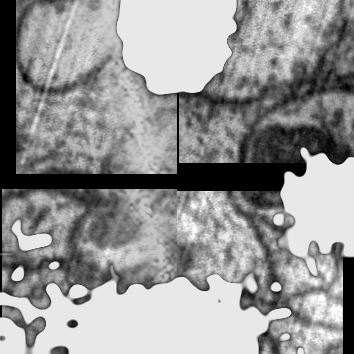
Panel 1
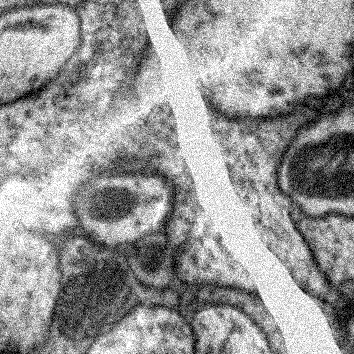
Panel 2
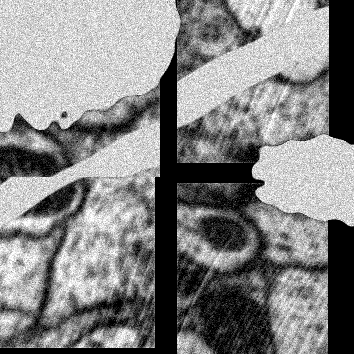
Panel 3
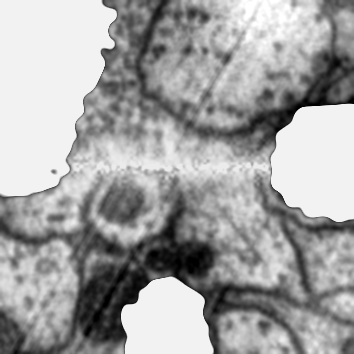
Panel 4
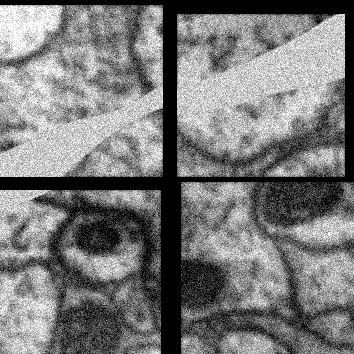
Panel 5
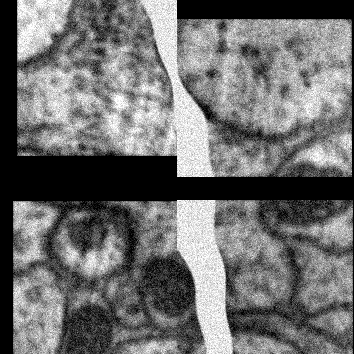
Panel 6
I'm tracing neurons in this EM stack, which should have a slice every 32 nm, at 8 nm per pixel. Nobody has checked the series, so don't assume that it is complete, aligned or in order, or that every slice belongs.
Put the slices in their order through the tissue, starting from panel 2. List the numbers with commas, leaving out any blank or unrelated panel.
2, 3, 4, 1, 5, 6

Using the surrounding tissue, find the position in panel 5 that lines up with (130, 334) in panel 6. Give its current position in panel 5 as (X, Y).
(137, 342)

